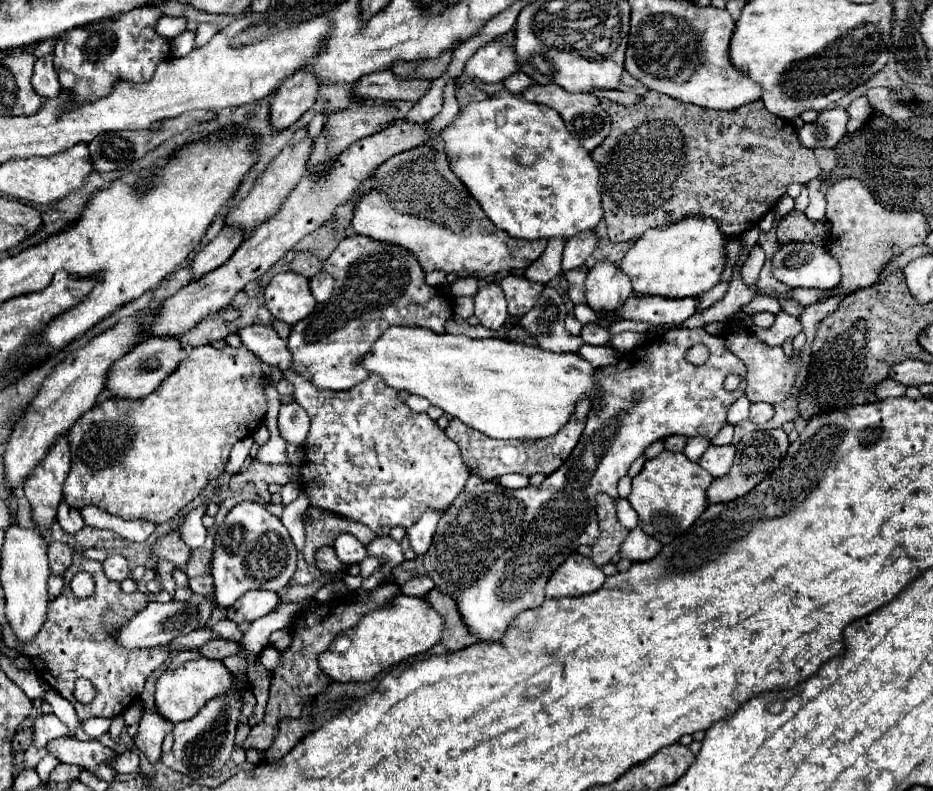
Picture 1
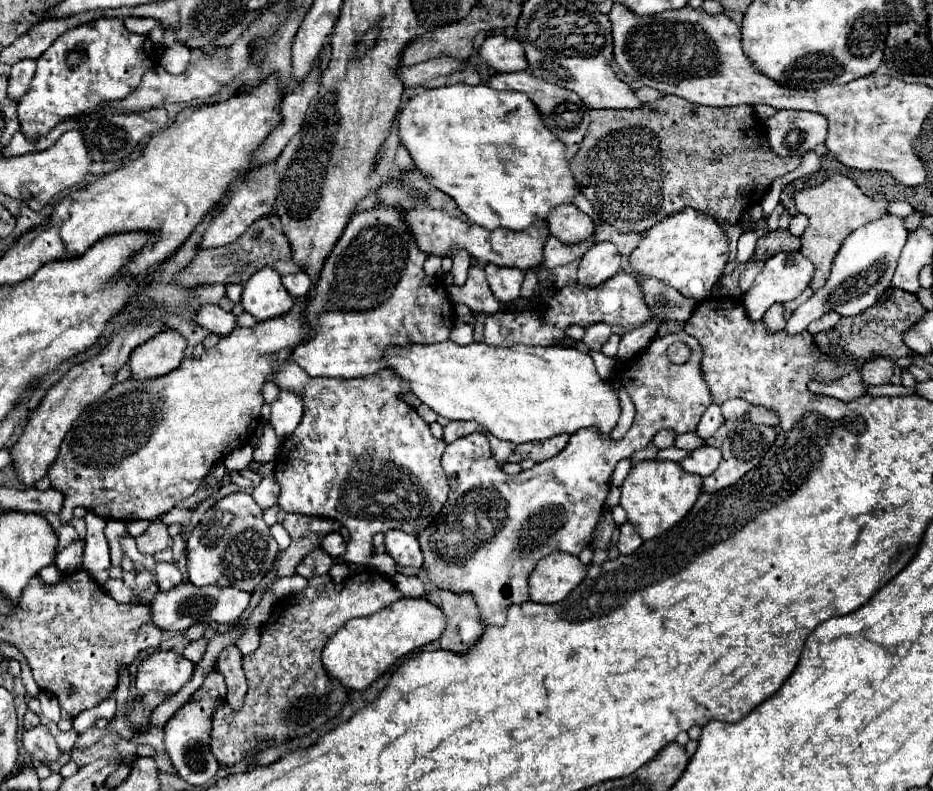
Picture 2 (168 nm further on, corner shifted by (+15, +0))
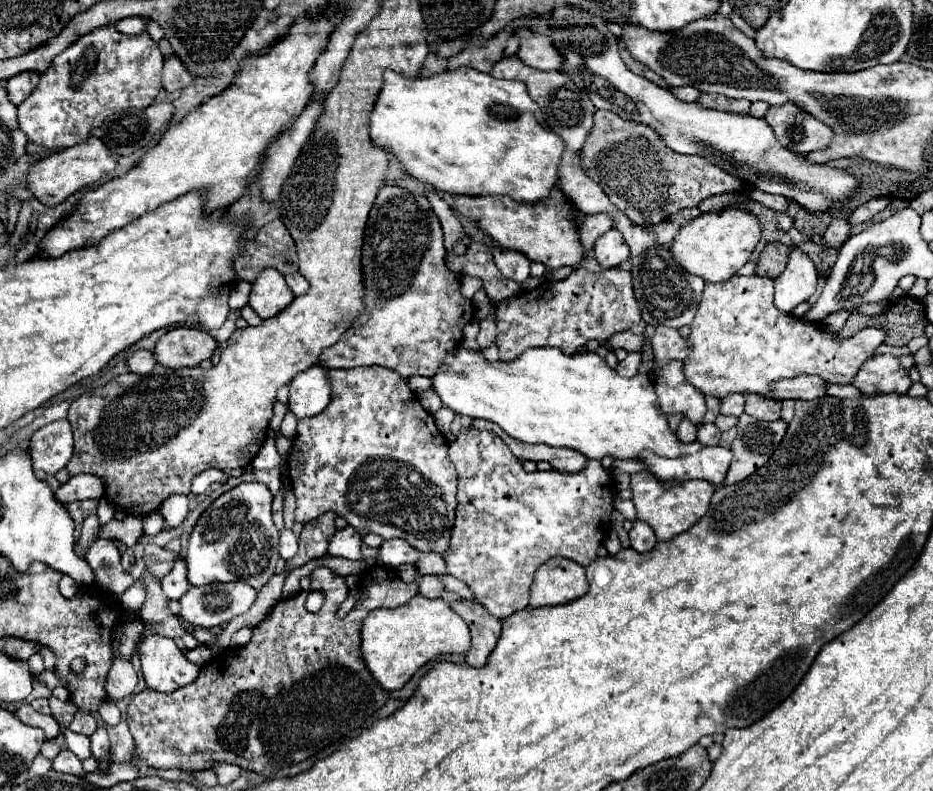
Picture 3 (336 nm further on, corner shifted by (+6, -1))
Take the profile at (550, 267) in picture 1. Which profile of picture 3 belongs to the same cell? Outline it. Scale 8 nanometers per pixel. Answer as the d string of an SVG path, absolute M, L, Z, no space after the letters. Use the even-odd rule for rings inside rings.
M594 213L594 215L584 215L584 223L580 225L580 239L586 251L590 251L596 243L596 239L606 233L614 225L610 213Z

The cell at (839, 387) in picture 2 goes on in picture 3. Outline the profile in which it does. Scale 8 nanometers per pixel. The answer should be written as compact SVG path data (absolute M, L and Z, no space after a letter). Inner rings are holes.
M800 375L794 379L782 379L774 389L770 391L770 399L784 401L784 399L816 399L824 397L824 381L818 379L816 375Z

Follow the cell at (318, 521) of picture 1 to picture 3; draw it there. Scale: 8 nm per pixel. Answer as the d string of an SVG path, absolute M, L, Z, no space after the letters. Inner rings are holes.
M330 511L304 525L304 529L300 533L300 549L294 559L286 561L286 573L290 573L296 567L302 567L304 563L308 563L316 557L326 555L328 543L332 539L332 535L336 533L334 519L336 519L336 515Z

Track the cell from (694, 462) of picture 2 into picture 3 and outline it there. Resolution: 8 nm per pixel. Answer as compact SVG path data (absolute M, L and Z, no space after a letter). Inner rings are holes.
M460 345L446 355L438 373L432 377L432 389L454 413L468 415L472 419L494 421L510 437L520 439L522 443L568 447L582 453L586 459L640 459L658 481L684 483L690 479L704 479L718 487L722 485L732 461L732 451L726 447L706 447L698 445L698 441L682 443L676 431L670 429L668 417L660 413L654 383L644 373L638 373L630 379L620 377L596 353L564 355L558 349L538 347L528 349L512 363L488 363L482 353L464 349Z

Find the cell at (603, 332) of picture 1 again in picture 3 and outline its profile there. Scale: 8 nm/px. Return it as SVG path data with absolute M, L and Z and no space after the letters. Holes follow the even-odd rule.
M622 331L622 333L612 335L606 343L608 343L608 345L612 345L614 349L622 347L622 349L626 349L626 351L630 353L630 351L642 351L644 341L646 341L646 337L644 337L644 335L634 335L632 331Z

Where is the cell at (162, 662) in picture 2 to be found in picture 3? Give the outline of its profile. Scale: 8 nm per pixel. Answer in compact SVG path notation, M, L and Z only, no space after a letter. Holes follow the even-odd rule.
M146 635L138 645L138 655L146 685L154 691L170 693L192 683L200 673L200 667L190 663L170 637Z

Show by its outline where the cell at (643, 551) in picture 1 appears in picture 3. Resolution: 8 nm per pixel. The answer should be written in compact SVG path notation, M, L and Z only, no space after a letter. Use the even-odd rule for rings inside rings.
M634 521L634 527L630 529L630 545L638 553L646 553L646 551L654 549L656 535L654 535L654 531L644 521Z

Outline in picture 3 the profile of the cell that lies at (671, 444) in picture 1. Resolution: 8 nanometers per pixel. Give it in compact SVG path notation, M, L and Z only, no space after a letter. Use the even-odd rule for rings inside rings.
M704 423L698 427L698 441L702 445L718 445L720 441L720 429L716 423Z

